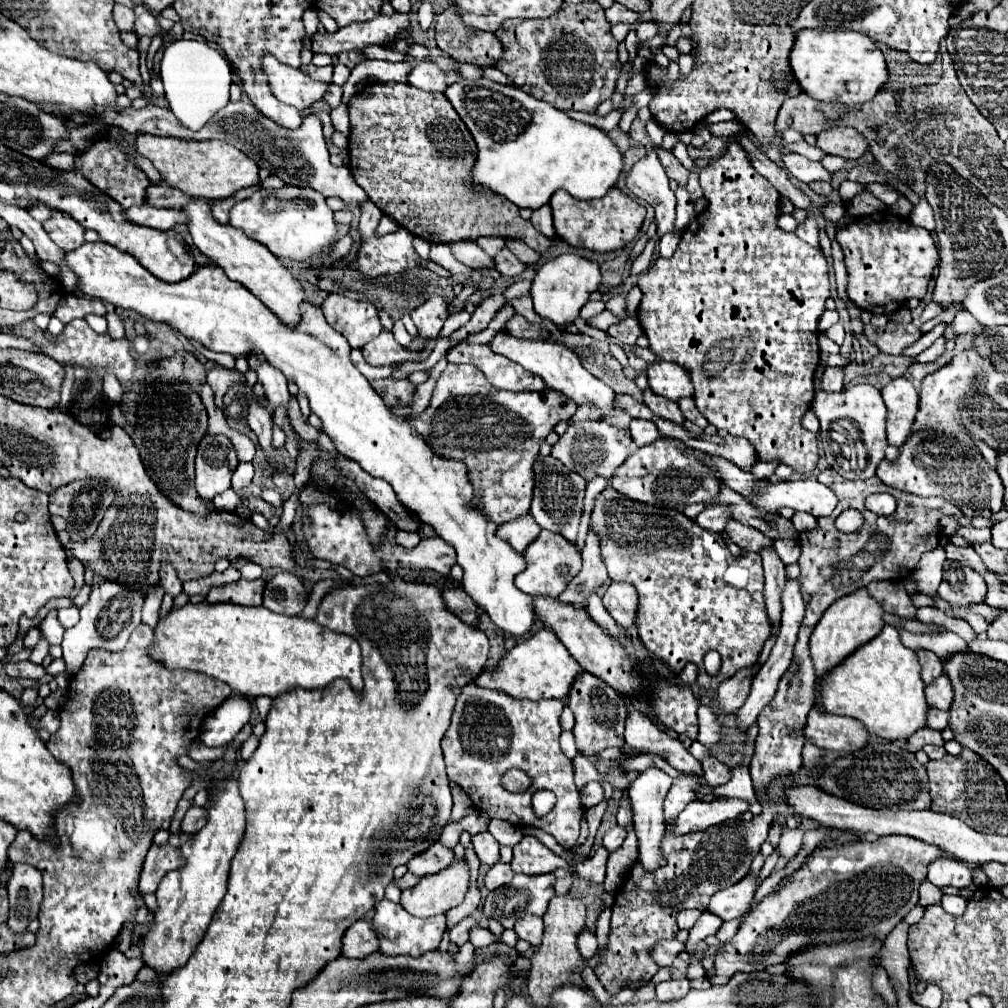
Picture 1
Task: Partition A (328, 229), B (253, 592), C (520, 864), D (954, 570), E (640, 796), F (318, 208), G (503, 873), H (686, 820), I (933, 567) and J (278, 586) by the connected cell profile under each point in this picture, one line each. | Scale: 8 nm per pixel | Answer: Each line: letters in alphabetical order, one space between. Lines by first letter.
A F
B
C
D
E
G
H
I
J

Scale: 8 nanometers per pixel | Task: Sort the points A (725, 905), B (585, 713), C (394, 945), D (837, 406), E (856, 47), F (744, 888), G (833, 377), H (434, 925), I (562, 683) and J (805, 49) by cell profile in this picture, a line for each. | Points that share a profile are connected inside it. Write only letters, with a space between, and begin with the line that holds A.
A F
B
C H
D
E J
G
I

